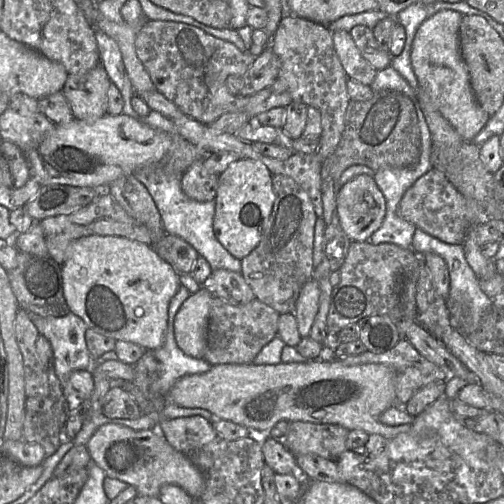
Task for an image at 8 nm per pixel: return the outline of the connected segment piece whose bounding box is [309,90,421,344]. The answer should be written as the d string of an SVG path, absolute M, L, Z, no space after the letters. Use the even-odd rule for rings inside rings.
M394 90L374 92L372 98L365 101L350 100L346 113L345 125L341 139L335 151L325 160L321 169L321 193L323 204L323 219L325 223L323 240L323 257L321 263L315 268L312 279L318 282L320 288L319 310L312 325L309 337L322 343L327 335L327 315L330 306L333 287L330 283L331 274L339 270L344 263L349 246L353 241L343 231L336 206L336 197L339 190L339 179L344 170L352 165L365 165L373 171L382 168L413 168L419 161L421 154L421 138L418 127L418 117L413 101L405 94Z

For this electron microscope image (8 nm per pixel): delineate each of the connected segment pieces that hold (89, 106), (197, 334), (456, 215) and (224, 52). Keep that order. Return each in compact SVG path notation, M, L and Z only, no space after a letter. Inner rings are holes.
M102 64L85 72L68 74L63 94L78 120L95 120L107 114L107 91L111 84Z
M202 286L182 303L175 316L175 341L179 348L190 357L203 359L213 298L214 295L209 286Z
M437 169L425 173L405 192L399 203L398 215L431 236L449 244L463 245L470 228L464 196Z
M147 21L136 35L135 51L155 90L184 114L202 124L210 124L221 115L231 112L243 112L254 119L260 113L277 107L286 108L293 102L286 86L278 78L253 95L232 95L226 86L227 77L243 77L255 57L192 25L173 21Z

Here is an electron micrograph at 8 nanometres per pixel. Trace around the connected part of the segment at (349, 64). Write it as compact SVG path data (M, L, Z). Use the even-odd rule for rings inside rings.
M344 30L335 31L332 38L335 52L348 79L371 86L377 71L362 57L350 33Z

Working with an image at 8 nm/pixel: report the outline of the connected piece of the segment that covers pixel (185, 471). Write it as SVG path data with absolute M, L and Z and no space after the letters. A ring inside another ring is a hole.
M105 424L93 434L87 449L107 477L134 487L138 496L158 498L163 485L173 484L198 501L206 489L202 473L184 454L174 449L158 429L133 430L122 425Z

